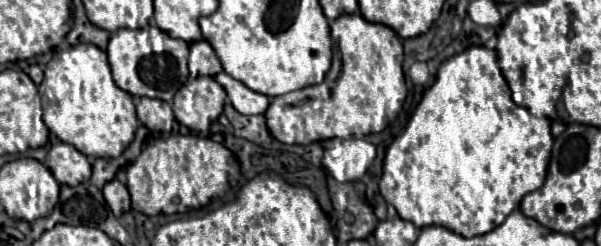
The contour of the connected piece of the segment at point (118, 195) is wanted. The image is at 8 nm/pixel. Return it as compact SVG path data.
M118 180L108 182L108 186L104 186L104 198L110 206L110 210L116 214L116 218L120 218L120 214L130 210L130 194L128 188L124 184L120 184Z

